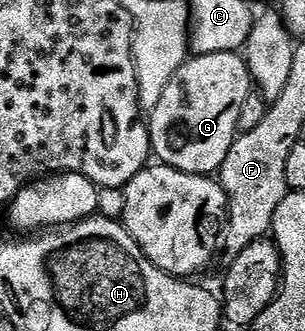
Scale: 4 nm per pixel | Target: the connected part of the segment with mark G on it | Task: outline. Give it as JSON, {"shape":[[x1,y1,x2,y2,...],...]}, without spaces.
{"shape":[[235,51,216,52,189,58,178,68,175,77,166,85,162,101,151,108,152,119,147,120,148,132,152,138,152,154,165,167,173,167,191,175,211,176,219,172,226,161,232,143,240,131,238,117,242,113,242,101,253,94,254,84,243,54]]}

